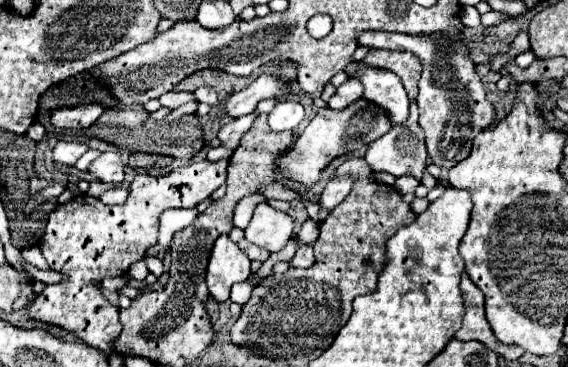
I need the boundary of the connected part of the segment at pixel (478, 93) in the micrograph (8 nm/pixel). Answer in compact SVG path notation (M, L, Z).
M461 30L435 32L425 36L403 36L389 32L365 32L359 36L361 46L383 48L383 50L401 50L419 56L423 64L419 80L419 124L425 130L425 144L431 156L431 162L441 168L453 168L465 160L471 152L471 140L495 120L495 110L487 100L485 86L477 74L477 66L471 58L471 52L465 44Z

